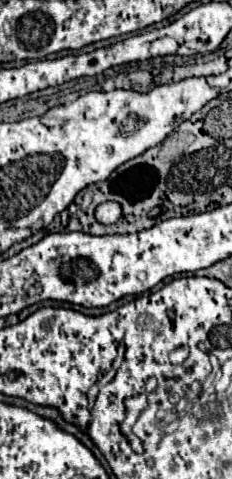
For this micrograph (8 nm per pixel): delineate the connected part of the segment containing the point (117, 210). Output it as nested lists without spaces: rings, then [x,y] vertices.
[[[104,202],[96,208],[94,216],[100,224],[114,224],[122,216],[122,208],[118,206],[118,202]]]

